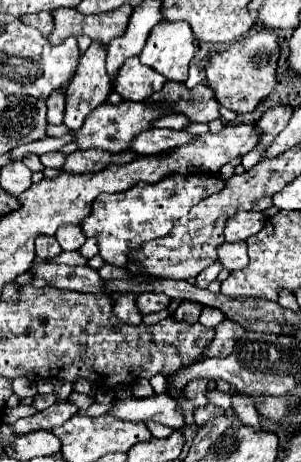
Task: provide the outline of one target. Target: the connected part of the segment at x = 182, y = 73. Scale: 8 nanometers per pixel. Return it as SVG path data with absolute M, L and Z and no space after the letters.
M160 21L146 41L140 61L170 81L186 81L194 57L194 33L184 21Z

